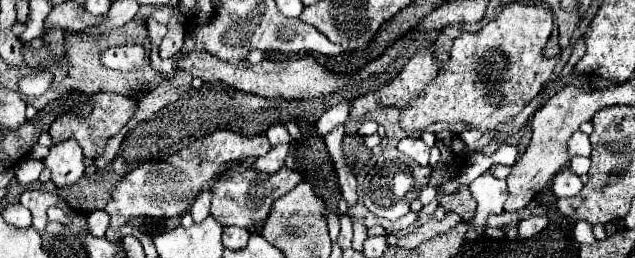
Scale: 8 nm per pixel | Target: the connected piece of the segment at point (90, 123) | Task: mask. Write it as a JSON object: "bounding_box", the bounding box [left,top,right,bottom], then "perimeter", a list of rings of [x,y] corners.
{"bounding_box":[49,92,137,160],"perimeter":[[[109,92],[97,94],[97,96],[93,96],[93,112],[91,112],[87,118],[73,118],[73,116],[69,116],[69,114],[63,114],[63,116],[59,116],[59,118],[51,124],[49,134],[51,134],[51,138],[53,138],[53,144],[59,144],[59,142],[63,142],[63,140],[69,140],[69,136],[73,136],[73,138],[79,142],[79,146],[83,148],[85,158],[95,160],[97,156],[103,154],[107,140],[109,140],[113,134],[117,134],[117,132],[127,124],[127,120],[133,116],[135,108],[137,108],[135,100],[131,100],[131,98],[127,98],[127,96],[109,94]]]}

